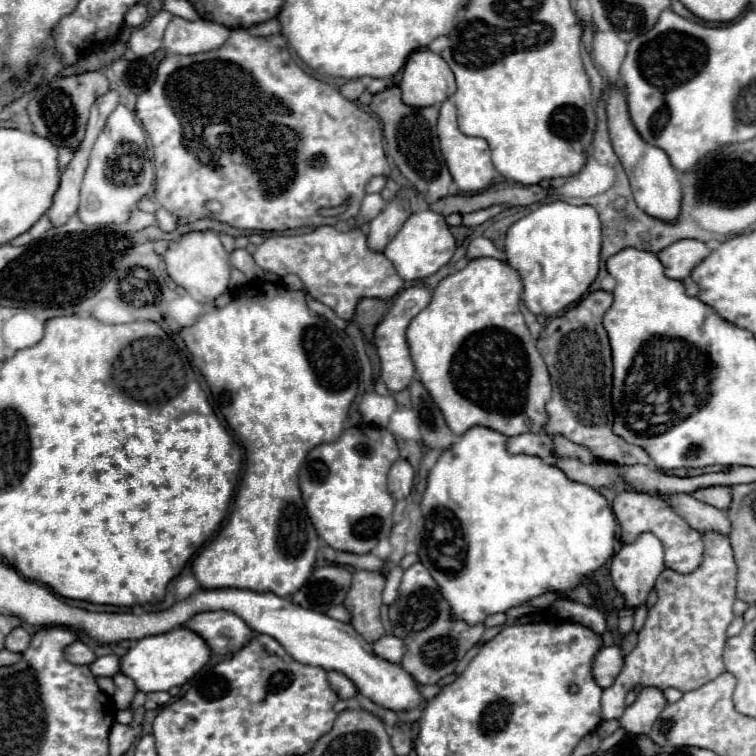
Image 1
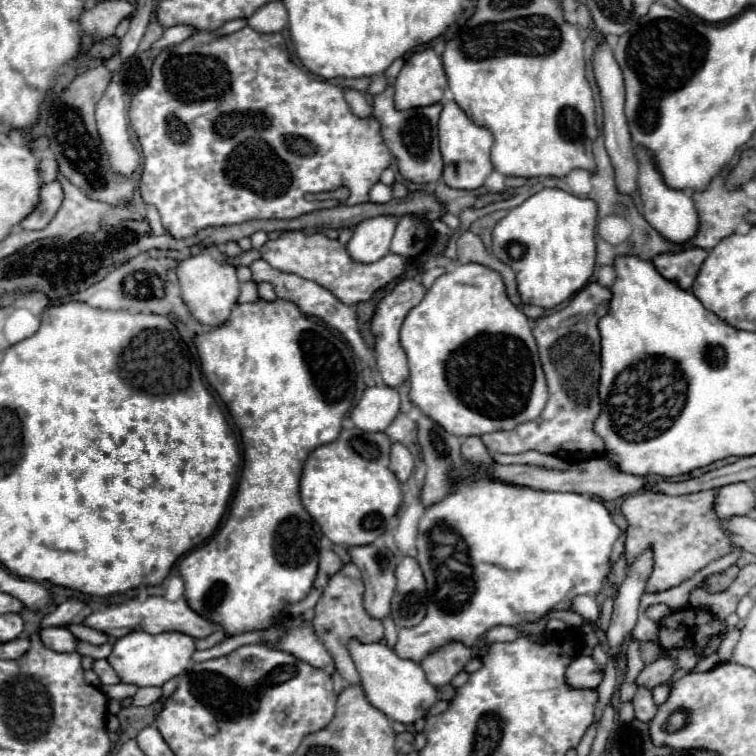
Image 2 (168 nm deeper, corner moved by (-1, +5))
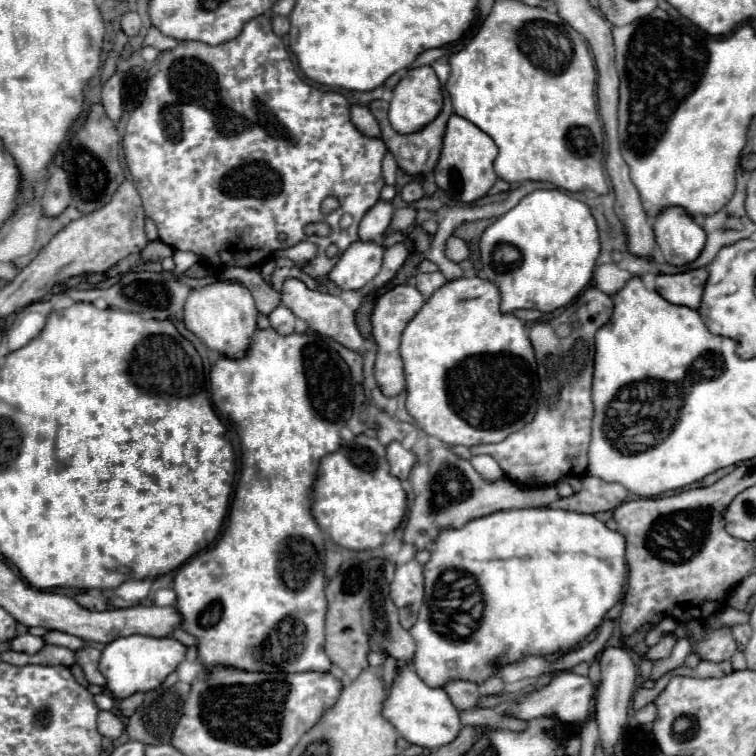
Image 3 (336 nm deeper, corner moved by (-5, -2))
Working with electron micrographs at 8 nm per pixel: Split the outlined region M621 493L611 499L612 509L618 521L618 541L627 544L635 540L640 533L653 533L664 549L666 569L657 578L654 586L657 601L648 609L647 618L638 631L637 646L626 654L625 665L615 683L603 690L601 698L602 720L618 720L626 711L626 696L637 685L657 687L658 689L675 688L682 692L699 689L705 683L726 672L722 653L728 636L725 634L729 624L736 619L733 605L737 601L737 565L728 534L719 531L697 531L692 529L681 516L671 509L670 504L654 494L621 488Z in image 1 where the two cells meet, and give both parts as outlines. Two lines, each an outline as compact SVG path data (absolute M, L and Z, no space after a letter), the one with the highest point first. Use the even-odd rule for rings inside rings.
M627 488L620 490L621 493L615 497L615 501L611 499L612 509L618 521L619 543L630 543L640 533L653 533L663 544L666 568L673 569L677 573L687 574L692 573L701 565L704 556L704 543L700 531L692 529L681 516L671 509L670 504L654 494Z
M702 531L704 556L701 565L692 573L682 574L666 568L657 578L654 586L657 601L648 609L647 618L638 631L637 646L626 654L625 665L615 683L603 690L601 698L602 720L618 720L626 711L626 696L637 685L657 687L658 689L675 688L682 692L699 689L705 683L726 672L722 653L728 636L725 634L729 624L736 619L733 605L737 601L737 565L728 534L719 531Z

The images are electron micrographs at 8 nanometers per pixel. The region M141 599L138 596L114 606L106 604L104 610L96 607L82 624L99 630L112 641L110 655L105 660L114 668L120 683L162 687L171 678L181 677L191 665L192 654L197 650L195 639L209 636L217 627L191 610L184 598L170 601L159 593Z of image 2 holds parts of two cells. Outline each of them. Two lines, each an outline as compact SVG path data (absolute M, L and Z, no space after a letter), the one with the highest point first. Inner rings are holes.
M159 593L158 596L148 596L146 600L141 599L142 597L138 596L114 606L106 604L104 610L97 610L96 607L89 616L82 620L82 624L106 634L110 641L135 631L144 631L153 635L162 632L180 632L182 635L197 639L205 638L217 630L215 624L211 624L210 621L203 619L202 616L198 616L194 610L191 610L184 598L170 601L166 600L162 593Z
M144 631L126 633L126 636L112 640L110 655L105 660L114 668L120 683L135 684L137 687L162 687L171 678L181 677L191 665L197 650L195 638L180 632L149 634Z

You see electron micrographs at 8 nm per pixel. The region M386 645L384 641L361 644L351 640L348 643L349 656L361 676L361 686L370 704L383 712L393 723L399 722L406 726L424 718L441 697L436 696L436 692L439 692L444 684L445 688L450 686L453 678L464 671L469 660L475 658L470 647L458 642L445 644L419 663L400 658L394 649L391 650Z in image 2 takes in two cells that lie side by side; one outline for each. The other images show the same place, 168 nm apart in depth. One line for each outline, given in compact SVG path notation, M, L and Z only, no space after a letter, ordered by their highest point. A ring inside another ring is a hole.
M351 640L348 643L349 656L361 676L361 686L370 704L383 712L393 723L399 722L408 726L424 718L428 711L437 704L441 697L436 696L439 688L430 684L419 663L400 658L394 649L391 650L386 645L384 641L361 644L356 640Z
M450 642L443 648L435 650L435 653L429 654L419 664L430 684L442 689L444 684L446 684L445 688L451 685L453 678L464 671L464 667L472 658L475 657L470 647L458 642Z

